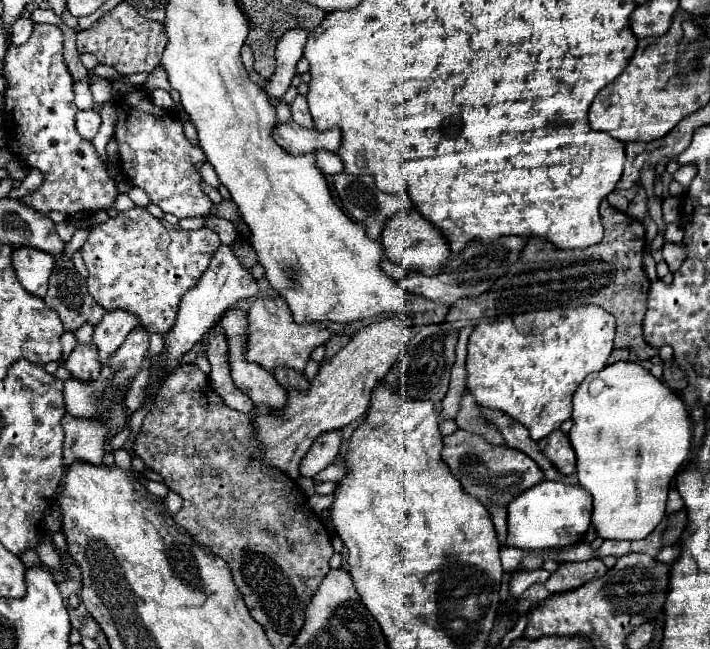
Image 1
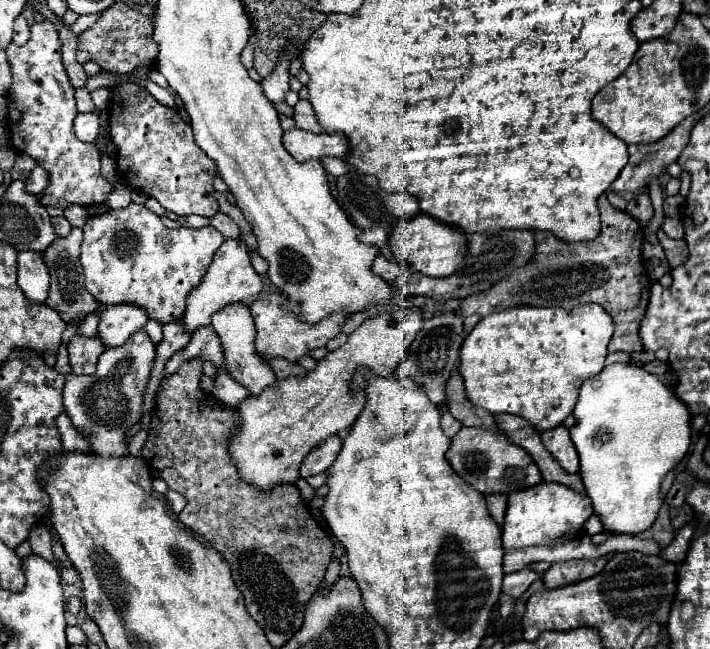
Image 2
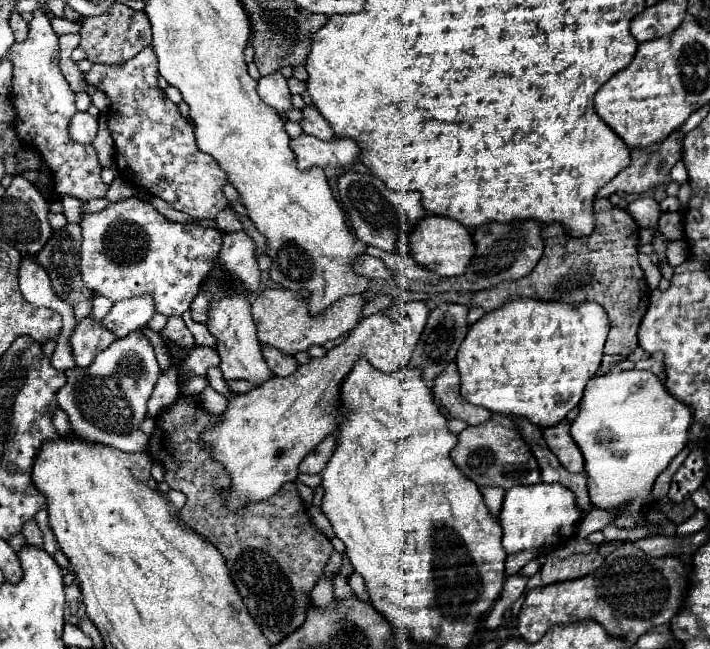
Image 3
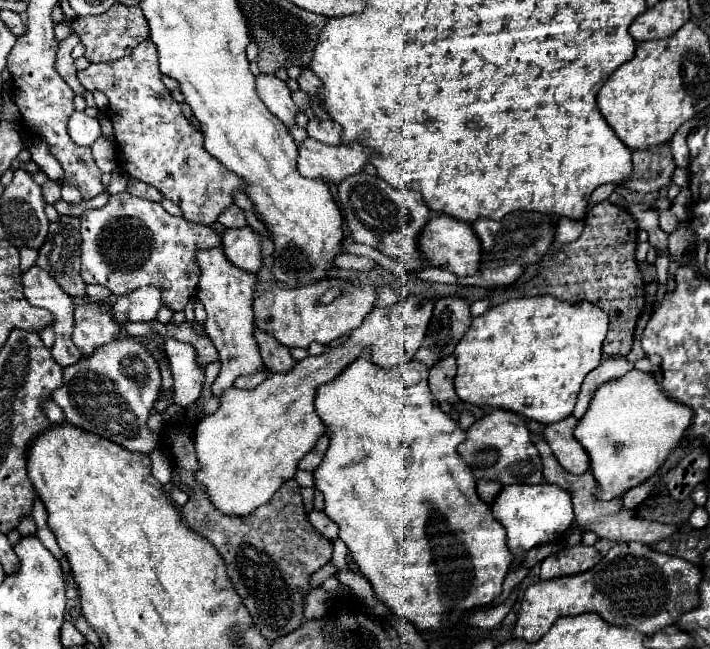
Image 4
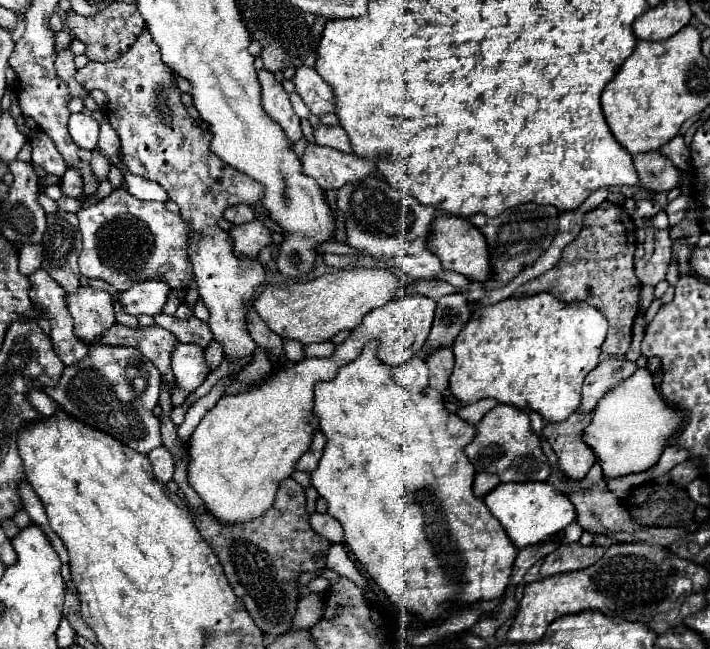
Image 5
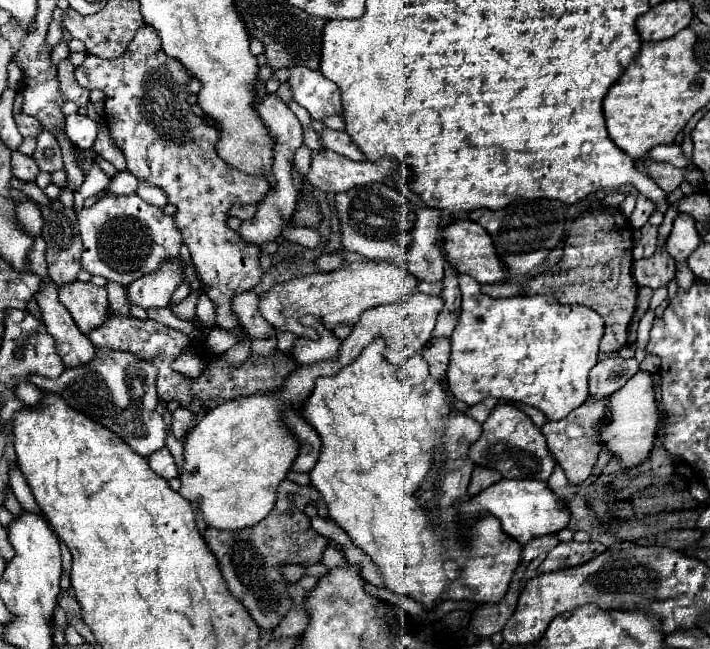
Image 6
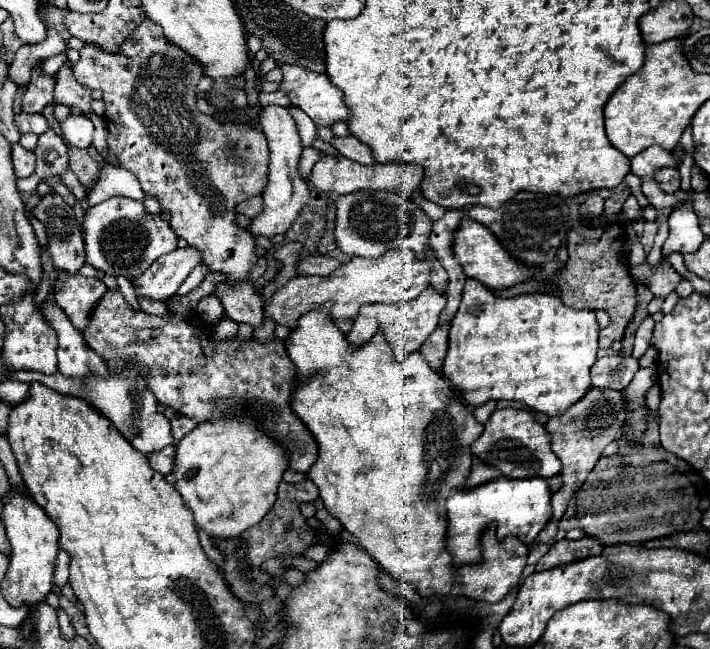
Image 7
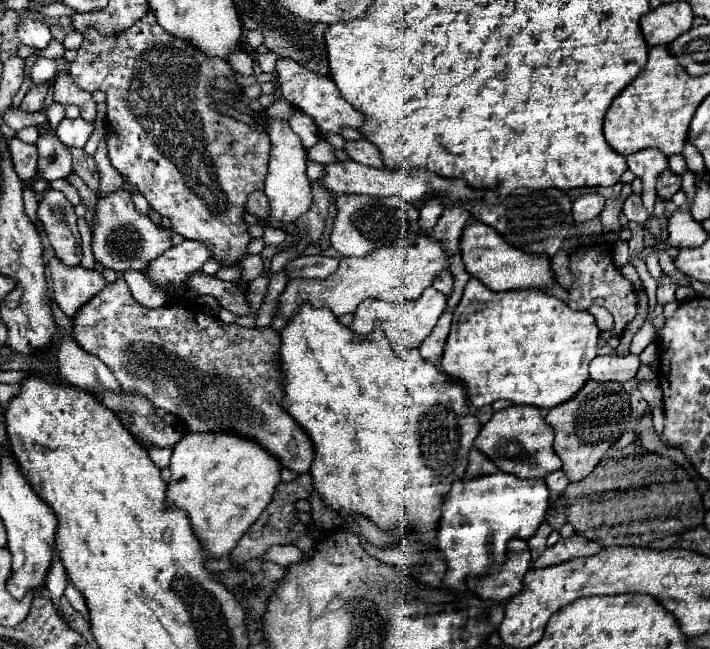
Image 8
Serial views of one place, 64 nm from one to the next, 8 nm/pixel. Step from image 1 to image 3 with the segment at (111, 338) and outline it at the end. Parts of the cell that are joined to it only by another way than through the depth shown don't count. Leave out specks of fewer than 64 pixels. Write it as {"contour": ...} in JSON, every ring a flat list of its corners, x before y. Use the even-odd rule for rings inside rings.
{"contour":[[134,296,130,300,118,300,104,316,102,324,114,332,116,338,124,338,130,332,146,326,154,314,152,296]]}

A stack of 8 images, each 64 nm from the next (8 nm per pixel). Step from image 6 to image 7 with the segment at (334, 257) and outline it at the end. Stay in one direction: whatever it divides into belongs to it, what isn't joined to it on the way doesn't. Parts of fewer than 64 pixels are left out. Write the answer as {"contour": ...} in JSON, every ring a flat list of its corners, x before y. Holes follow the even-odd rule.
{"contour":[[308,256,306,260,296,264,296,274,298,276,328,276,332,274,340,262,330,256]]}

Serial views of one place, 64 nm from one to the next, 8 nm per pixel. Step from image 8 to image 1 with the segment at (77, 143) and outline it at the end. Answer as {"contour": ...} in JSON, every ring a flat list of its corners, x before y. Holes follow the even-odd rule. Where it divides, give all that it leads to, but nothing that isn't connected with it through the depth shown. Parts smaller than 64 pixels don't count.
{"contour":[[96,110,76,114,76,130,82,138,92,140,96,136,98,128,100,128,100,114]]}

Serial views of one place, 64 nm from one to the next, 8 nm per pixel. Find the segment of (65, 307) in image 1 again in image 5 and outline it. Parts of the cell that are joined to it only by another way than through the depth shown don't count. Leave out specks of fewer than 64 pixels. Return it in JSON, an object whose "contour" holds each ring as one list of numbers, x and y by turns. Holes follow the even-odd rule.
{"contour":[[56,210,48,214,48,228,42,240,44,262,42,268,66,290,74,292,80,286,78,256,82,250,82,238,78,230,76,214]]}

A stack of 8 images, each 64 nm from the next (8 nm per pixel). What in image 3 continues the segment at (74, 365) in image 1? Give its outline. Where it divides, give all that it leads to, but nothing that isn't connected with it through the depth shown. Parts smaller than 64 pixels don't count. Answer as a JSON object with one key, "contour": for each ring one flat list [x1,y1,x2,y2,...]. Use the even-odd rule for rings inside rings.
{"contour":[[90,316,82,318,70,338,76,366,88,366,90,360,94,360,94,356,106,346,110,346,114,340,116,336,110,336,110,332,102,328,102,322,92,320]]}

